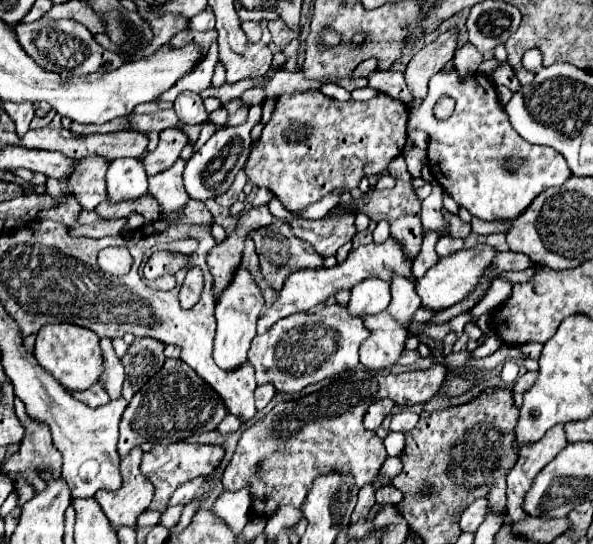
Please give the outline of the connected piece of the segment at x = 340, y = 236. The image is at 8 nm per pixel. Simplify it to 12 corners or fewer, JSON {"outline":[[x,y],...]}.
{"outline":[[342,194],[320,220],[292,218],[296,238],[334,256],[356,234],[356,214]]}

